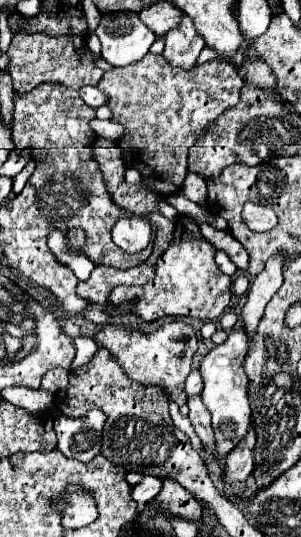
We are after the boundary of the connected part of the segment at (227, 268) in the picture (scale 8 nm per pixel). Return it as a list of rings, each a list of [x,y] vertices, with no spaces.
[[[216,249],[216,257],[214,257],[214,259],[216,259],[216,265],[218,265],[226,275],[234,275],[234,273],[236,273],[236,269],[234,269],[234,265],[230,263],[228,255],[224,255],[222,251]]]

